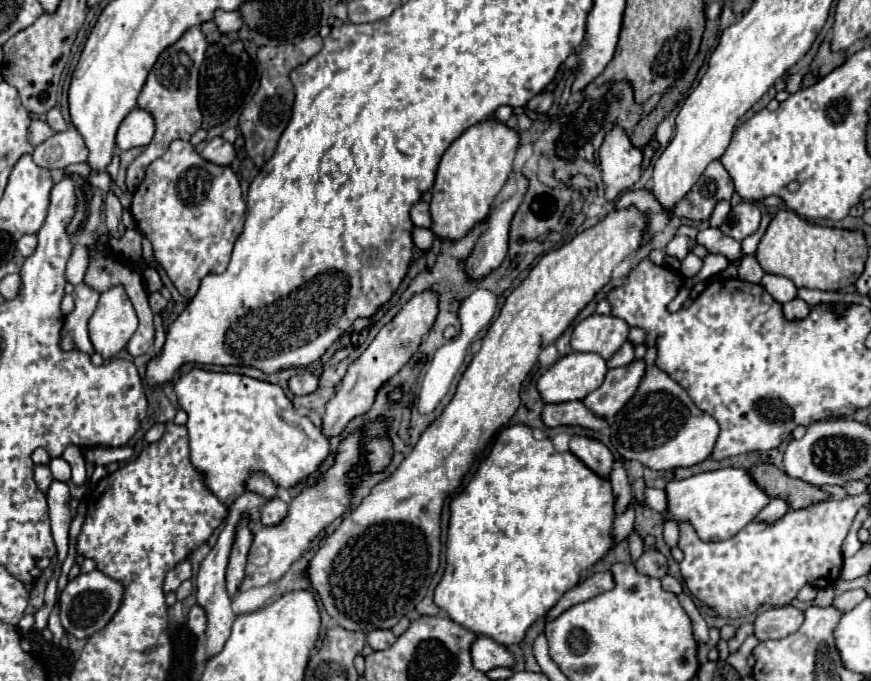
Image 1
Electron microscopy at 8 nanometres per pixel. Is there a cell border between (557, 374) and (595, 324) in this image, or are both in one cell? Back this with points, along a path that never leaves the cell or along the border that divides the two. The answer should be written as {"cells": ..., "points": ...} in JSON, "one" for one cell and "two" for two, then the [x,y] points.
{"cells":"two","points":[[574,352],[597,353],[598,355],[601,355],[601,358],[607,360]]}

